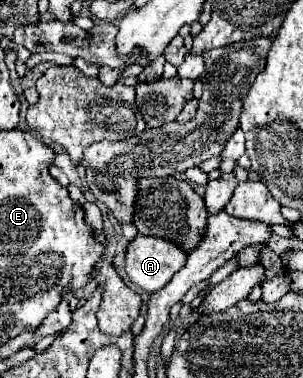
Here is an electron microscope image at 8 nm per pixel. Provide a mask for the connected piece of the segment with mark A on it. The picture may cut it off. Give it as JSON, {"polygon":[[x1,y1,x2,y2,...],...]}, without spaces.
{"polygon":[[137,236,127,248,127,274,147,294,159,292,183,268,185,252,173,242,155,236]]}

